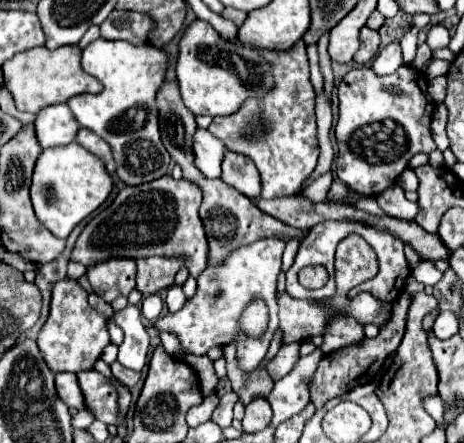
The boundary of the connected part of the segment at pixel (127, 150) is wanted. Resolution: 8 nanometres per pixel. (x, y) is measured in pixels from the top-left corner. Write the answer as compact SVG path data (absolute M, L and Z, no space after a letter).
M96 39L82 51L82 69L96 77L102 85L104 91L98 95L76 95L68 101L72 113L76 115L78 123L82 127L92 129L98 137L104 137L108 145L112 147L112 155L118 165L118 177L126 185L142 185L148 181L154 181L162 175L168 173L170 165L170 155L162 145L160 139L160 123L158 123L158 107L156 107L156 93L160 91L164 83L166 69L170 65L170 53L166 49L154 47L154 45L132 45L128 41L106 41L106 39Z

